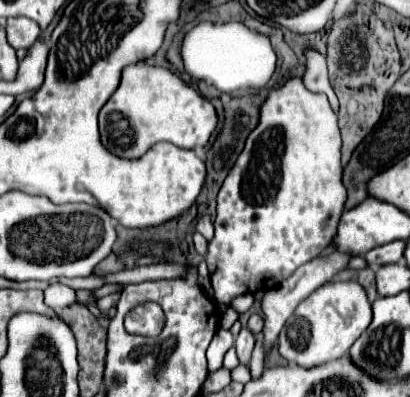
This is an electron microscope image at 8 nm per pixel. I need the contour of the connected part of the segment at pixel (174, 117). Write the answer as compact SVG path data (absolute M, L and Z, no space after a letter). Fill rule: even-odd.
M146 64L126 66L116 92L100 110L102 144L120 158L140 158L156 142L170 142L178 148L206 146L216 124L216 110L206 98L168 68ZM114 112L122 116L110 116Z

